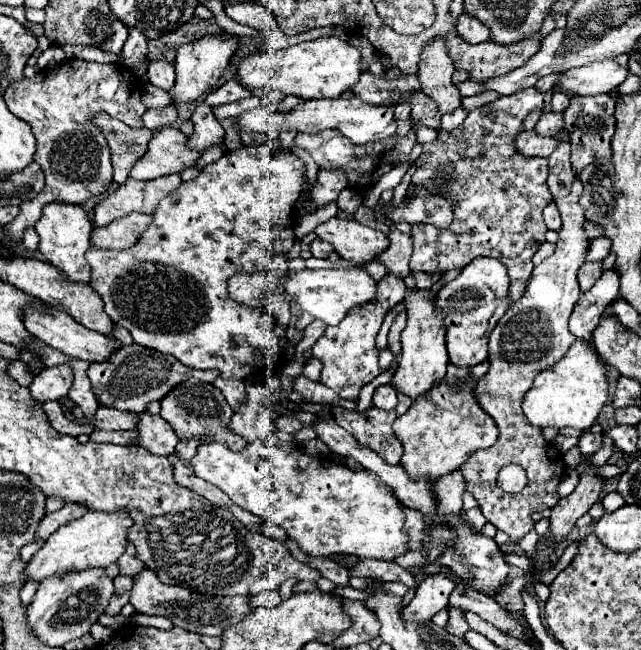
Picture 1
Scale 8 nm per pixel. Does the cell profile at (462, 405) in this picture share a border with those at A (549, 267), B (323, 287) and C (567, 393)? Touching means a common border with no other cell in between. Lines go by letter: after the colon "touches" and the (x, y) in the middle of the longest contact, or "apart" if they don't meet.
A: touches (488, 415)
B: apart
C: apart

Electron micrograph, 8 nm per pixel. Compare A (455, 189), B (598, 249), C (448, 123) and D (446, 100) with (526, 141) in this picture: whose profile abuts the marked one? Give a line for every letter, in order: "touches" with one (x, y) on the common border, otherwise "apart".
A: touches (524, 154)
B: apart
C: apart
D: apart

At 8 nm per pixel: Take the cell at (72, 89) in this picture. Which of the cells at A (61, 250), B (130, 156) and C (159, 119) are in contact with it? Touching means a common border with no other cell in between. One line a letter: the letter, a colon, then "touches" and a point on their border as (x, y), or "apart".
A: touches (54, 202)
B: touches (105, 137)
C: touches (142, 118)

